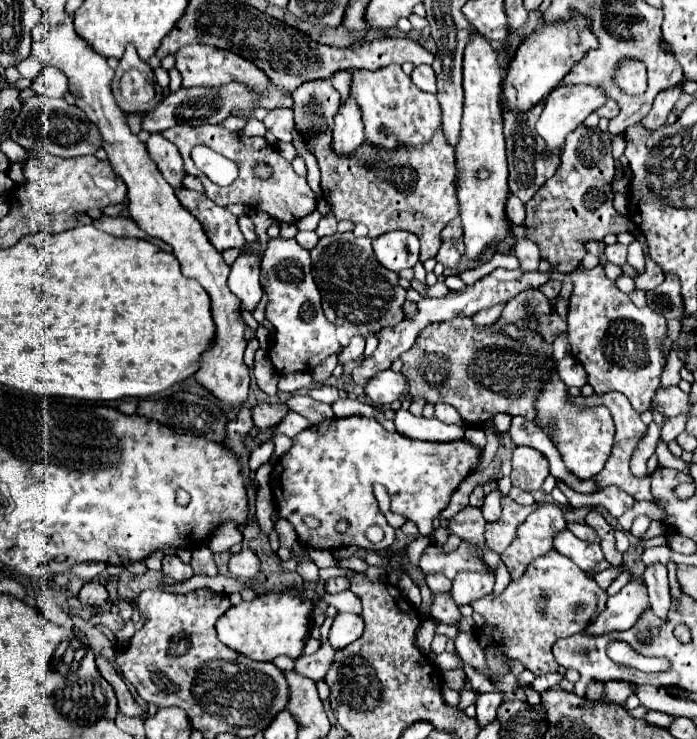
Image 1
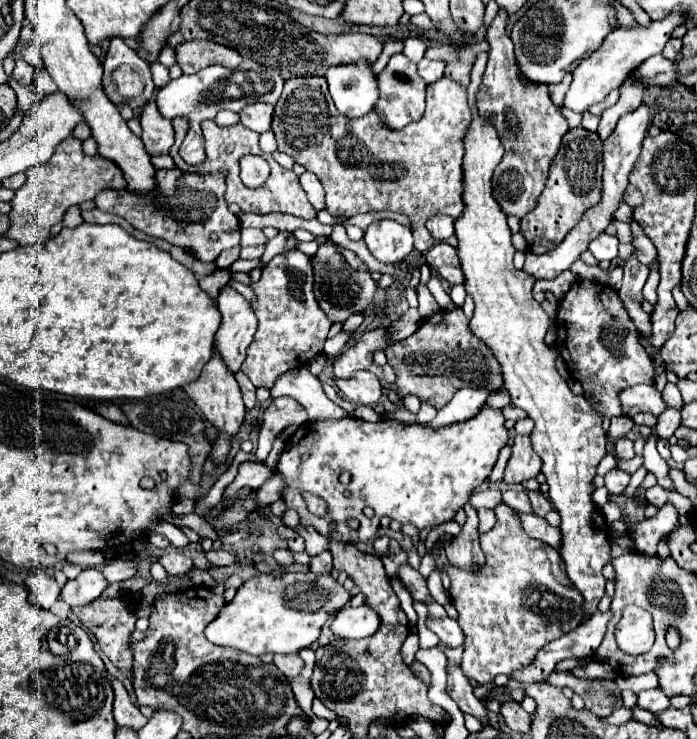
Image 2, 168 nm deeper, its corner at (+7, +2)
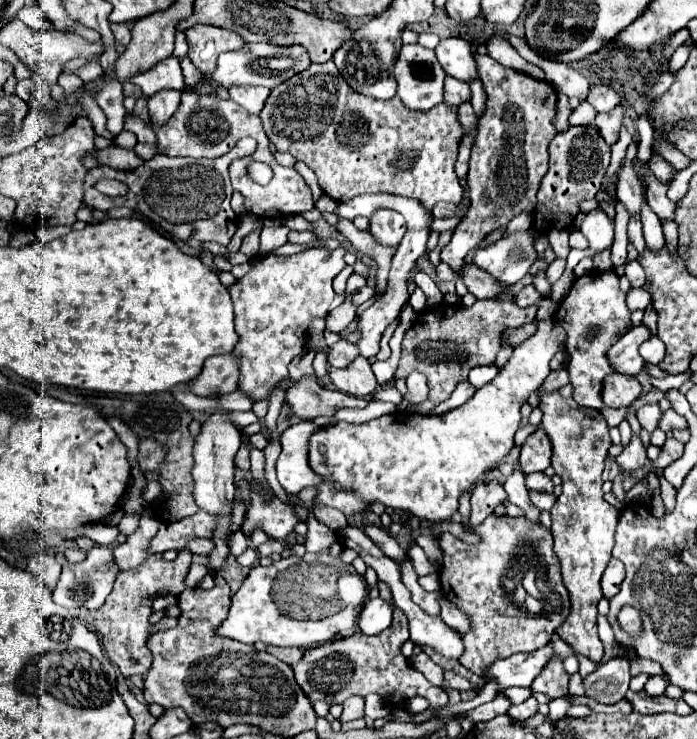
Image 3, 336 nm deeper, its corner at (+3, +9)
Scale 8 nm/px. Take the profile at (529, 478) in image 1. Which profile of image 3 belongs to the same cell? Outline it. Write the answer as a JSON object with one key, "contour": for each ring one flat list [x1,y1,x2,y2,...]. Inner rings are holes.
{"contour":[[538,427,522,445,520,451,520,465,524,473,532,471,544,471,550,467,552,457,552,443,542,427]]}

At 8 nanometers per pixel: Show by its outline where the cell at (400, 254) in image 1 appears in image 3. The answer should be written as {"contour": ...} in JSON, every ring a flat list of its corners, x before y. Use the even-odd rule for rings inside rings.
{"contour":[[378,209,370,215,370,233,382,245,398,245,406,233,406,223,398,211]]}

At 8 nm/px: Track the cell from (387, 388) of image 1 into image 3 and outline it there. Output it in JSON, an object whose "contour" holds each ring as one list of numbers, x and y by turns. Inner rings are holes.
{"contour":[[364,357,354,359,350,363,350,367,330,369,328,373,338,391,354,395,354,397,368,397,374,393,374,389,378,385,368,359,364,359]]}

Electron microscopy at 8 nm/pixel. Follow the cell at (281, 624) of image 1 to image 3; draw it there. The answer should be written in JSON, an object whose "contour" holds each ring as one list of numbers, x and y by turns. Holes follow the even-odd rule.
{"contour":[[310,553,304,557,290,555,268,567,252,567,242,587,234,593,228,619,218,627,218,635,250,645,262,641,278,647,310,649,352,629,356,619,362,633,376,635,390,627,394,607,380,597,370,599,368,603,366,599,366,583,352,565,346,565,340,559,336,559,334,565,324,561,324,557,320,559]]}

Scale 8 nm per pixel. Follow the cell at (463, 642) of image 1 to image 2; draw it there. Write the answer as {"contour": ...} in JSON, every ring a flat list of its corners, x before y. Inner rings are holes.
{"contour":[[444,618,444,620,438,620,438,622,426,622,426,626,440,638,442,644,446,644,448,648,454,648,454,646,462,646,464,644,464,634,458,626,456,620,452,618]]}

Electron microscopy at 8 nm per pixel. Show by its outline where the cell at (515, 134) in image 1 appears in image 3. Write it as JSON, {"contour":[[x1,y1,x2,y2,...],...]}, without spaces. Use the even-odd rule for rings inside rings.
{"contour":[[488,55,476,57,478,73,486,89,486,109,478,121,478,139,468,171,472,205,440,253,440,261,448,263,454,273,462,269,468,251,476,249,484,237,496,229,504,229,514,215,534,211,540,181,548,171,548,145,556,135,552,125,556,101,550,83,504,67]]}

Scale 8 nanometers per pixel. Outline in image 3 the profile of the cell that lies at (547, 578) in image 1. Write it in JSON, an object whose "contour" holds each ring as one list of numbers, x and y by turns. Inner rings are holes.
{"contour":[[490,515,490,519,486,519,478,527,470,527,470,521,462,519,462,525,468,527,472,533,476,533,482,541,478,545,468,545,468,543,462,543,460,539,456,539,454,535,440,535,438,545,444,553,442,565,440,565,440,585,442,585,442,597,456,603,470,617,470,631,462,635,466,651,462,653,460,665,464,665,466,669,470,669,476,675,484,675,486,669,496,659,504,659,504,657,510,657,510,655,520,653,520,651,530,653,530,651,536,651,536,649,544,647,552,639,554,631,568,617,570,597,568,597,568,591,562,583,560,561,552,551,550,529,546,529,540,523,530,523,526,517,508,517,508,515,502,515,502,517],[526,577,534,579,534,587,528,585,526,591,528,593,536,591,534,595,538,595,538,601,542,603,542,609,538,613,530,613,524,605,518,607,512,601,514,589,518,585,522,585,522,581]]}

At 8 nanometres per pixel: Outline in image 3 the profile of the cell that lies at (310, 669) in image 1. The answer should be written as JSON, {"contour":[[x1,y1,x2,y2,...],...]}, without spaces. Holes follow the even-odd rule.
{"contour":[[268,645,266,651,270,655,274,655,276,659,288,663,288,665,292,665,292,663,302,659,302,649,298,649,298,647,274,647,274,645]]}

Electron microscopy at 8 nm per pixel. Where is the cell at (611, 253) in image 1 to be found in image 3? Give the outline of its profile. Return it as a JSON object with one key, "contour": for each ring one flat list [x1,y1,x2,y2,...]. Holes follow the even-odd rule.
{"contour":[[590,211,582,221,580,233,588,239,588,255,596,255,614,243,614,223,604,211]]}

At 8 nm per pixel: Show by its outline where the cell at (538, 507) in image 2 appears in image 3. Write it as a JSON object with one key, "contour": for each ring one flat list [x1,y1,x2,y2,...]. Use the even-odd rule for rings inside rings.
{"contour":[[528,473,526,483,528,483,528,489,536,489,536,491,544,491,544,493,554,491,554,483,546,473]]}

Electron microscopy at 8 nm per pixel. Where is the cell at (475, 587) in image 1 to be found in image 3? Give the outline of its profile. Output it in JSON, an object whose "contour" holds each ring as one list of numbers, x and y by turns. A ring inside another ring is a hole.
{"contour":[[490,479,486,483,478,483,472,491,472,513,470,523,480,525,488,515,494,513,494,509,506,501,506,491,500,485,498,479]]}

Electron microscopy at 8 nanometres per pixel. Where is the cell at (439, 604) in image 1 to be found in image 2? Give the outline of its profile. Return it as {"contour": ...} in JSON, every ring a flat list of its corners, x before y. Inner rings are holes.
{"contour":[[406,564,406,566,402,566,402,568,398,570,398,578,404,582,406,590,412,594,414,600,420,600,420,602,424,602,424,604,434,602,430,590,428,590,428,586,426,586,426,578,420,576,420,572,414,570,410,564]]}

